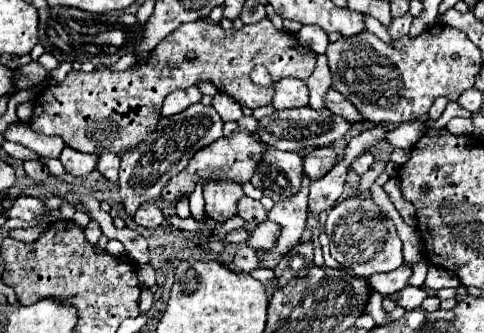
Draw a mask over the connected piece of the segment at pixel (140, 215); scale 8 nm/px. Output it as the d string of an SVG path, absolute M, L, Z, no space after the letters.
M145 203L137 209L137 213L133 215L135 223L141 225L141 227L159 227L165 217L163 217L163 211L155 205L155 203Z

